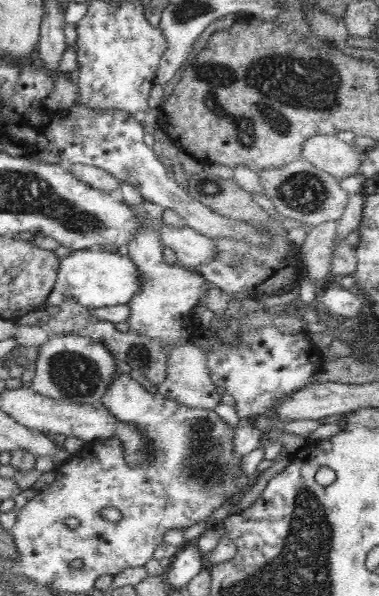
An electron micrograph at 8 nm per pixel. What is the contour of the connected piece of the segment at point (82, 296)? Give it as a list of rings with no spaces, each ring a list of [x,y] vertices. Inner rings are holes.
[[[82,250],[62,259],[58,272],[57,282],[46,302],[48,306],[59,306],[66,298],[74,297],[80,304],[92,310],[108,306],[130,305],[143,286],[148,283],[144,271],[136,262],[132,261],[129,254],[121,256],[119,253],[105,251]]]

